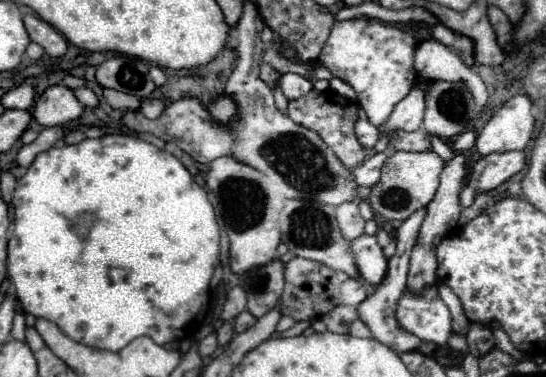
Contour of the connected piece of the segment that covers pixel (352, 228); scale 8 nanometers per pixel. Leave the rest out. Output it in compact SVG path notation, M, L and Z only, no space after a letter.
M344 202L336 206L336 218L340 232L346 240L354 240L360 234L364 234L364 220L358 212L358 202Z

